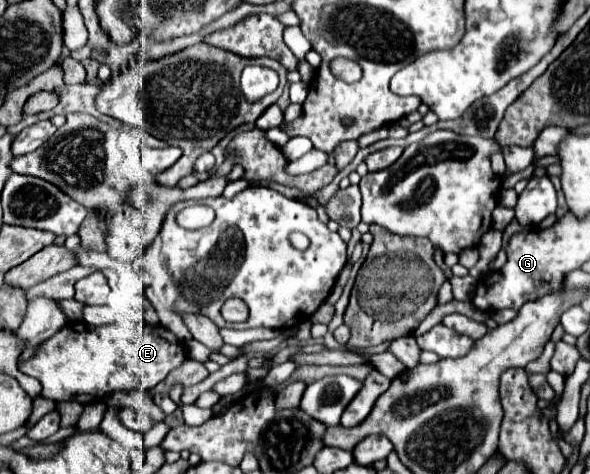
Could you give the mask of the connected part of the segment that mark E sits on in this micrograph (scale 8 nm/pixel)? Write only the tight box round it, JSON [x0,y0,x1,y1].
[19,322,187,402]

